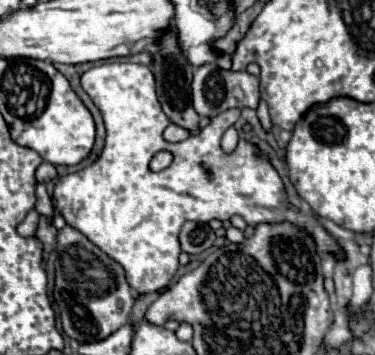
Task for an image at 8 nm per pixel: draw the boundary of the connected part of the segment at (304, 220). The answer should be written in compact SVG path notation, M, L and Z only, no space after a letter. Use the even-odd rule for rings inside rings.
M105 62L89 68L81 76L81 86L105 120L105 148L91 166L57 180L53 192L55 208L69 226L81 230L125 268L127 282L133 290L159 292L169 286L179 268L179 230L185 220L229 220L237 214L251 226L289 222L313 236L315 252L321 260L327 254L347 260L345 248L325 230L319 216L309 218L285 202L281 176L253 142L241 138L231 154L221 150L221 136L237 122L239 108L229 108L213 116L199 136L183 142L167 142L163 130L169 126L169 118L157 100L149 66ZM157 150L171 150L175 160L169 168L151 172L149 158Z

